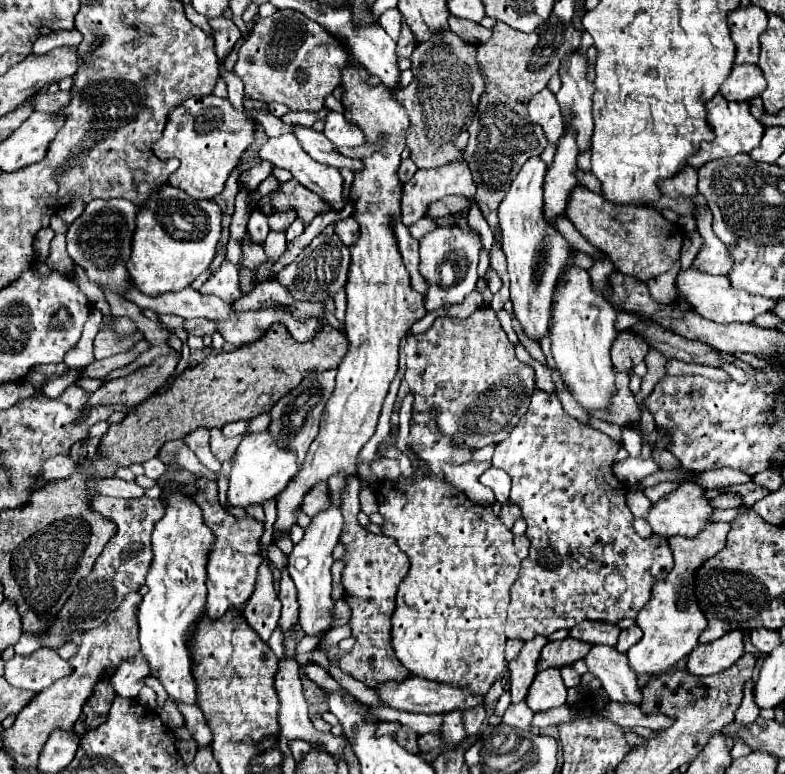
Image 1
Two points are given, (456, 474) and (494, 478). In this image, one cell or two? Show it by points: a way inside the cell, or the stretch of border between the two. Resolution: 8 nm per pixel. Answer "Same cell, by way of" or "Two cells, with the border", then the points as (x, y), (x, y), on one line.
Two cells, with the border (493, 466), (486, 472), (483, 472), (479, 480), (484, 487), (489, 488), (495, 500)

